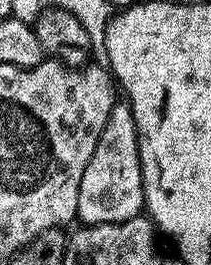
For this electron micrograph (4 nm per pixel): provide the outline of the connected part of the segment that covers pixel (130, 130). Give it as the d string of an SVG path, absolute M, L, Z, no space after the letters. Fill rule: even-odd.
M118 103L113 106L111 115L107 115L107 127L103 127L99 143L95 143L95 151L83 171L83 179L79 183L76 220L81 221L82 226L123 223L132 217L142 216L144 208L145 192L135 115L128 104Z

